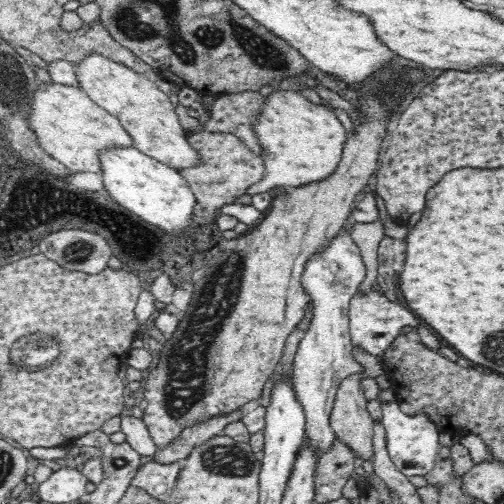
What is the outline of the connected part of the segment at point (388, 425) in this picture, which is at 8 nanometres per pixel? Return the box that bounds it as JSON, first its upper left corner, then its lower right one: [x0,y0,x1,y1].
[381,402,441,476]

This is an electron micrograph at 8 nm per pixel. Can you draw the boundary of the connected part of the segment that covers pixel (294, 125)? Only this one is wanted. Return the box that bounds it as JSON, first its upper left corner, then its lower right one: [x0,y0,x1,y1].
[248,89,347,196]

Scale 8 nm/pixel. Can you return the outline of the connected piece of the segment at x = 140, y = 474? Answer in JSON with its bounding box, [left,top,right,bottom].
[131,459,187,503]

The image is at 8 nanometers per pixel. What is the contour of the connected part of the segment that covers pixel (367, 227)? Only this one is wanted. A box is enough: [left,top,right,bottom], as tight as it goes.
[349,217,386,294]

